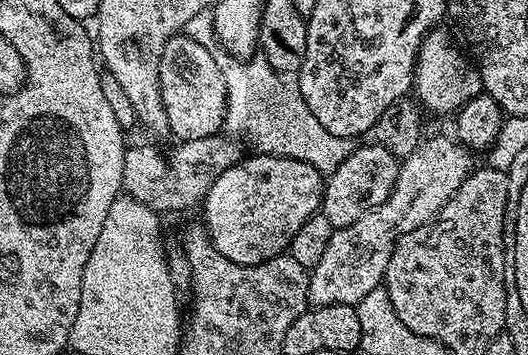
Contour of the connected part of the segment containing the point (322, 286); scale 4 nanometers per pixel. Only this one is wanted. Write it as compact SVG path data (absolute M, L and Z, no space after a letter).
M447 136L423 139L418 149L399 163L392 194L388 194L385 202L368 210L364 218L356 218L352 226L334 229L320 262L309 269L311 305L357 306L364 294L372 294L372 290L385 281L388 258L392 258L395 242L404 234L416 230L416 226L424 226L434 219L438 211L454 197L456 190L460 190L472 171L472 152L457 139Z

